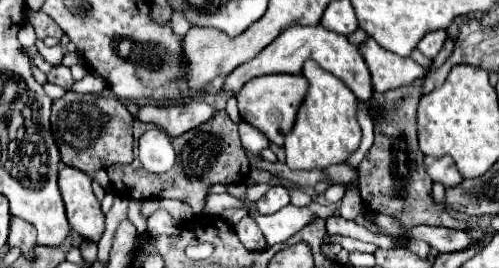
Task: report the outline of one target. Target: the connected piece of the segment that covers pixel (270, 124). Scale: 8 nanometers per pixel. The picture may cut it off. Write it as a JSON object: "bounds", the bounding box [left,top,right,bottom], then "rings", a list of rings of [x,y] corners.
{"bounds":[236,75,308,145],"rings":[[[264,75],[260,79],[252,79],[236,95],[240,117],[242,121],[260,129],[272,143],[284,145],[284,137],[296,123],[296,111],[300,109],[306,91],[308,81],[304,79],[304,75]]]}

